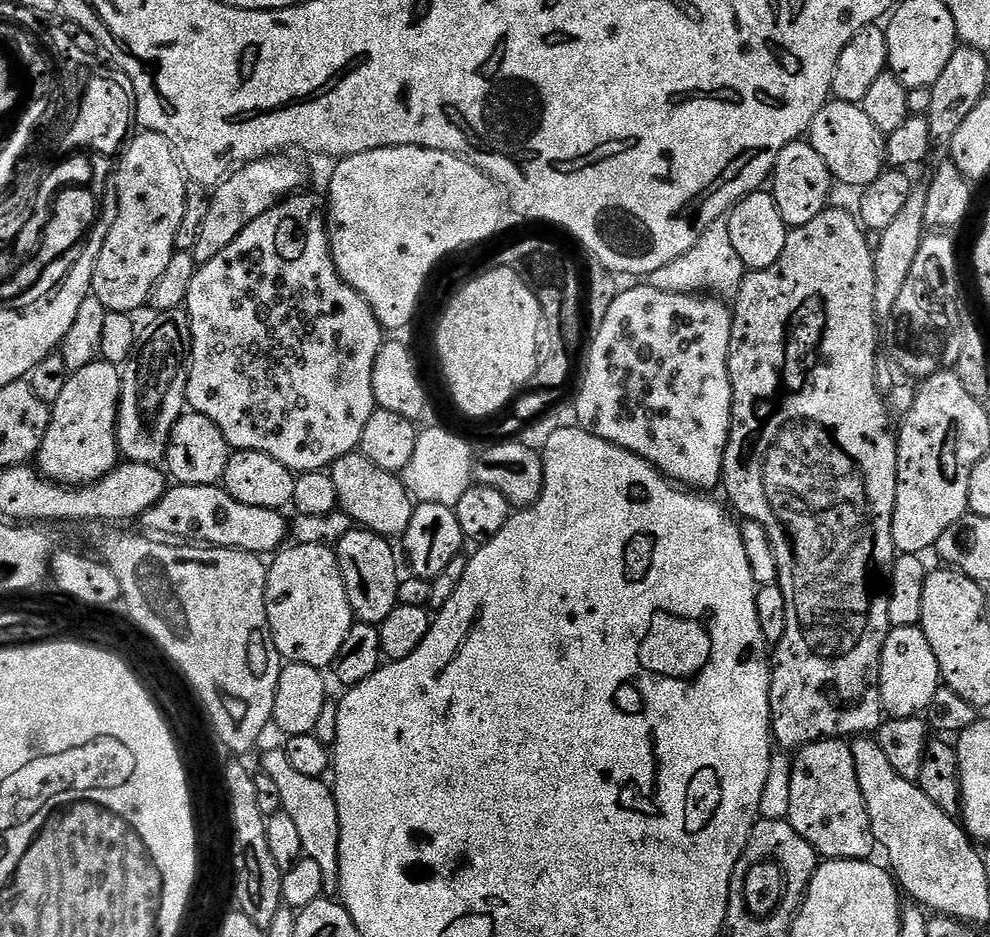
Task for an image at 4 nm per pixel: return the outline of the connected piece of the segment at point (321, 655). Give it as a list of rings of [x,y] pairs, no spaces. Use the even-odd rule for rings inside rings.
[[[293,543],[292,548],[285,547],[271,557],[267,565],[268,581],[266,582],[266,618],[272,631],[272,641],[278,650],[281,661],[290,664],[305,664],[324,670],[335,665],[338,650],[342,650],[342,642],[346,642],[346,634],[350,634],[354,617],[350,598],[346,594],[344,579],[340,573],[340,564],[336,553],[327,544],[322,546],[302,546]]]

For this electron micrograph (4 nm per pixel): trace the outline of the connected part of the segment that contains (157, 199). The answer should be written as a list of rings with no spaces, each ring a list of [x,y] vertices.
[[[144,130],[139,134],[141,136],[131,137],[130,143],[119,157],[120,169],[116,172],[116,217],[104,236],[104,245],[96,256],[96,265],[92,268],[92,276],[90,275],[91,295],[108,312],[136,314],[143,304],[147,305],[151,301],[158,278],[166,274],[166,266],[170,266],[170,258],[178,250],[176,235],[184,224],[184,207],[188,204],[190,184],[184,169],[180,167],[180,160],[176,157],[172,143],[157,132]]]

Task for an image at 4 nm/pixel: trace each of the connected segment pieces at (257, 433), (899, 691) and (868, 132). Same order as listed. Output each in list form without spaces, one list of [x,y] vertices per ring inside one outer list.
[[[293,194],[287,200],[281,200],[270,210],[266,210],[266,214],[262,214],[258,218],[254,218],[254,222],[250,222],[250,226],[246,226],[246,230],[242,230],[242,234],[238,234],[238,238],[234,238],[234,242],[230,242],[230,246],[226,246],[226,250],[222,250],[214,258],[210,258],[210,262],[199,265],[197,267],[194,278],[190,282],[190,290],[186,301],[186,311],[190,322],[192,323],[192,349],[191,359],[188,366],[188,395],[186,404],[191,411],[202,414],[206,418],[210,418],[210,422],[214,422],[214,426],[218,426],[218,430],[222,430],[222,434],[226,438],[229,449],[239,450],[241,452],[261,452],[262,454],[270,454],[270,458],[274,458],[278,462],[282,462],[282,466],[286,466],[293,474],[302,472],[322,472],[331,469],[332,463],[338,458],[342,458],[346,454],[357,451],[360,447],[360,439],[362,438],[362,430],[366,430],[366,422],[370,422],[372,413],[377,411],[376,399],[374,398],[374,362],[378,358],[380,347],[383,346],[386,339],[386,330],[378,322],[378,318],[374,314],[372,307],[366,302],[366,298],[362,298],[362,294],[358,294],[358,290],[354,290],[344,279],[341,278],[336,263],[332,257],[332,242],[328,238],[328,226],[326,223],[326,212],[322,207],[322,200],[316,196],[304,196],[305,194]]]
[[[920,627],[892,628],[888,633],[882,658],[880,659],[880,701],[884,704],[885,713],[894,716],[920,716],[927,713],[934,694],[942,687],[938,658],[934,658],[934,650],[930,650],[930,642],[926,642],[926,634]]]
[[[829,99],[828,103],[822,106],[822,110],[818,110],[818,114],[814,114],[814,122],[808,127],[806,136],[812,148],[818,150],[818,158],[822,158],[822,162],[826,162],[828,173],[831,174],[837,185],[849,184],[852,188],[863,190],[886,171],[888,164],[886,134],[882,130],[878,130],[878,126],[874,126],[874,122],[870,122],[866,110],[859,103],[850,100]]]

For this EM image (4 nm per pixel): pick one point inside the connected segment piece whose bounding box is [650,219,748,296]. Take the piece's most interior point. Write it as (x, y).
(712, 266)

